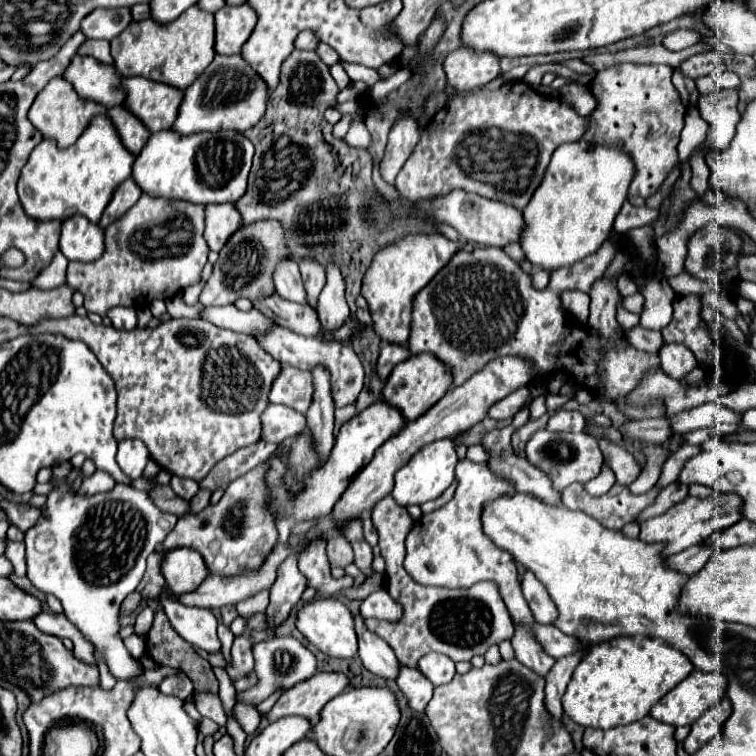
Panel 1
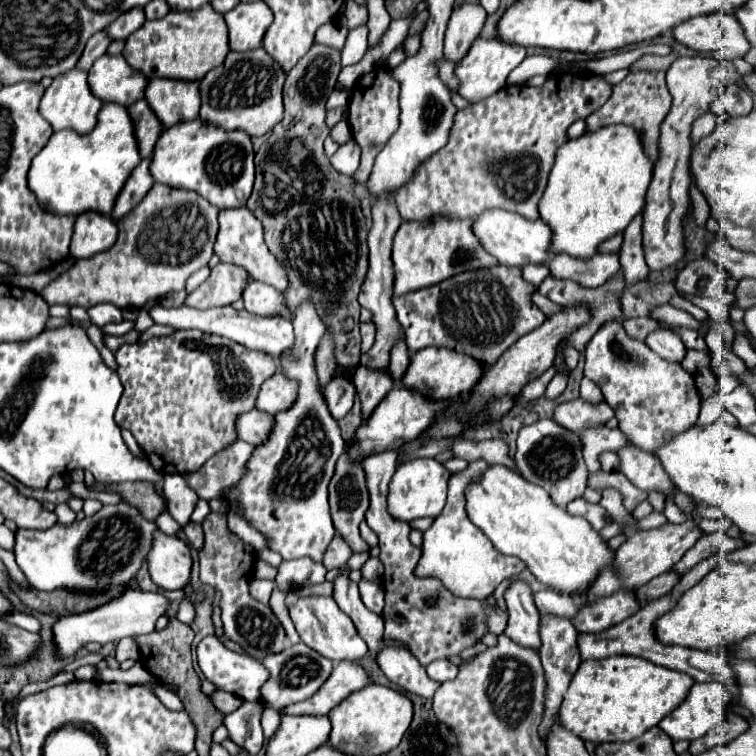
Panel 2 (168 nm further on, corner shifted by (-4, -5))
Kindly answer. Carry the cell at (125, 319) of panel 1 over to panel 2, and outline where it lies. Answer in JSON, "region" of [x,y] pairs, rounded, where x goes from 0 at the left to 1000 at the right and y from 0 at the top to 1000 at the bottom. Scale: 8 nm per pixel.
{"region":[[[130,402],[130,405],[122,405],[116,410],[119,415],[119,423],[122,429],[130,429],[130,431],[140,431],[140,429],[148,429],[148,426],[161,426],[161,410],[148,405],[148,402]]]}

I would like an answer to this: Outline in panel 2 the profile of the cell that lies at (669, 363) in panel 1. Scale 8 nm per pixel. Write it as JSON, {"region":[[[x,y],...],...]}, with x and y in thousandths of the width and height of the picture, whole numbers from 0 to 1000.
{"region":[[[876,431],[868,439],[862,439],[854,447],[854,455],[860,458],[860,463],[865,463],[881,479],[899,481],[907,471],[907,458],[902,455],[902,450],[884,431]]]}

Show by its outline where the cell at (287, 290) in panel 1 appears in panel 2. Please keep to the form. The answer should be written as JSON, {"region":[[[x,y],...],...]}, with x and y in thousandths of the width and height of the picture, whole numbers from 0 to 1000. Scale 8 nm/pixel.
{"region":[[[328,275],[291,278],[288,294],[291,294],[291,304],[288,304],[288,315],[286,315],[283,333],[291,339],[291,344],[325,354],[336,370],[349,373],[349,376],[357,376],[357,378],[362,378],[365,384],[370,384],[376,389],[381,384],[381,378],[384,378],[378,354],[370,349],[370,344],[349,323],[347,299],[339,291],[339,286]]]}

